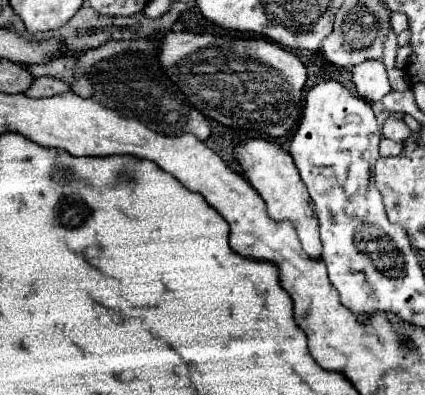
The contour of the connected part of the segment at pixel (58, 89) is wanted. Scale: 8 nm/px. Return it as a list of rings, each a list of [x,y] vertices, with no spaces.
[[[42,76],[36,78],[36,82],[30,86],[30,90],[26,90],[26,96],[30,98],[46,98],[46,96],[56,96],[70,90],[70,86],[66,86],[66,82],[52,78],[52,76]]]

